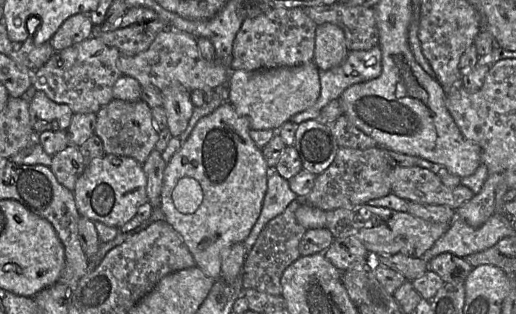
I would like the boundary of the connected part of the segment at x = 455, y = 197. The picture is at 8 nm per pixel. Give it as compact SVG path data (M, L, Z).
M394 166L391 170L391 192L407 201L446 205L455 210L475 195L463 185L455 188L445 186L434 171L418 166Z

